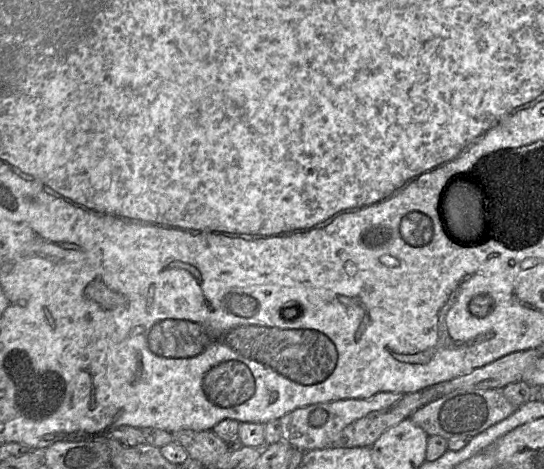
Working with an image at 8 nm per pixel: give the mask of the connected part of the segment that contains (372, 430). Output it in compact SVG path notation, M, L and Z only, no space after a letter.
M435 385L408 393L388 409L369 413L346 426L330 447L371 447L387 429L409 418L417 409L436 400Z

